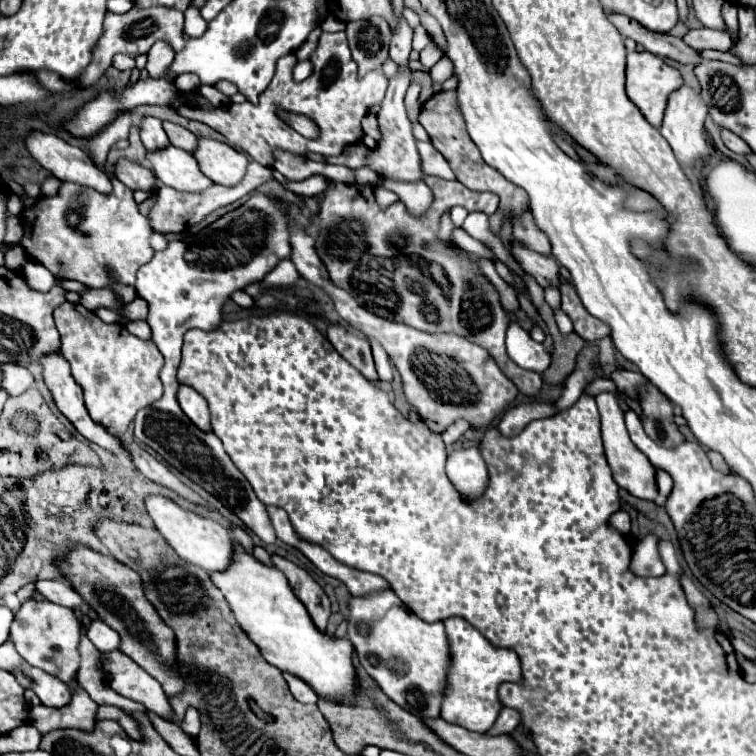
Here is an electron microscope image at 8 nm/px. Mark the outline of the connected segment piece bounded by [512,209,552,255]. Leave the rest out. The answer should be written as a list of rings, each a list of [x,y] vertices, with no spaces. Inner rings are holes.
[[[526,209],[524,213],[520,213],[518,217],[514,217],[512,221],[514,225],[514,237],[524,243],[528,249],[542,253],[542,255],[550,255],[552,247],[548,237],[538,229],[538,225],[534,225],[534,217],[530,213],[530,209]]]

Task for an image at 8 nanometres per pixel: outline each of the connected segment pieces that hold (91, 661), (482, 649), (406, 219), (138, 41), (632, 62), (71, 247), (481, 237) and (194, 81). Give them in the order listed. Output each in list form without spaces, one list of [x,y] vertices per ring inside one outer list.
[[[82,629],[82,641],[80,641],[80,657],[82,657],[82,665],[76,675],[76,681],[78,685],[82,685],[82,689],[86,689],[86,693],[90,693],[92,701],[98,701],[98,705],[114,705],[130,713],[146,711],[140,703],[132,703],[130,699],[124,699],[114,689],[110,689],[100,667],[100,651],[84,635],[84,629]]]
[[[452,617],[446,619],[446,637],[450,651],[450,667],[448,679],[442,693],[442,709],[440,717],[452,725],[460,725],[468,731],[486,733],[496,717],[498,709],[502,709],[502,701],[498,697],[498,687],[506,681],[520,681],[520,661],[512,649],[496,649],[478,633],[478,629],[470,627],[464,619]]]
[[[426,177],[426,185],[432,189],[434,201],[426,213],[414,217],[406,211],[406,205],[402,205],[402,201],[392,203],[388,209],[380,209],[376,203],[374,187],[370,185],[346,185],[328,179],[328,187],[322,193],[324,199],[320,201],[320,211],[312,221],[312,227],[316,231],[314,247],[318,251],[318,257],[326,265],[326,271],[330,273],[330,281],[334,281],[334,285],[338,285],[340,289],[346,289],[350,295],[356,297],[356,301],[362,307],[380,317],[406,323],[426,333],[456,333],[470,339],[472,343],[482,345],[524,395],[536,395],[542,387],[540,373],[518,367],[506,353],[504,337],[512,319],[504,311],[498,291],[494,289],[490,279],[480,271],[480,267],[474,261],[470,261],[470,253],[458,253],[454,245],[438,239],[438,221],[442,213],[452,209],[454,205],[460,205],[460,195],[472,195],[472,209],[480,209],[480,193],[470,191],[460,181],[446,181],[440,177]]]
[[[152,7],[152,9],[130,9],[128,13],[122,15],[114,15],[114,13],[106,13],[106,21],[104,21],[104,31],[102,37],[98,39],[98,45],[94,47],[94,59],[90,61],[86,73],[82,77],[78,77],[80,85],[92,85],[96,83],[102,73],[110,67],[112,57],[116,53],[124,53],[128,57],[138,57],[142,53],[148,53],[148,49],[154,45],[154,41],[162,39],[168,41],[174,51],[180,51],[184,47],[184,39],[182,39],[182,27],[184,27],[184,15],[176,9],[166,9],[166,7]]]
[[[632,51],[626,59],[626,93],[630,97],[630,101],[642,111],[642,115],[646,117],[646,121],[660,129],[662,125],[662,115],[666,109],[666,99],[672,91],[676,91],[682,85],[682,75],[678,73],[678,69],[670,67],[668,63],[664,63],[664,59],[648,53],[648,51]]]
[[[110,175],[112,193],[98,193],[96,189],[64,181],[54,197],[42,197],[32,207],[24,209],[20,219],[26,235],[18,241],[28,257],[44,265],[60,279],[78,281],[86,287],[108,287],[106,267],[126,283],[134,285],[136,271],[154,257],[150,247],[150,223],[140,215],[132,197],[132,189]]]
[[[480,211],[469,213],[466,217],[466,223],[463,223],[464,229],[471,237],[482,242],[488,249],[492,249],[496,253],[496,257],[510,269],[514,271],[520,279],[524,279],[524,271],[520,271],[520,265],[508,255],[508,251],[504,249],[500,237],[496,237],[490,229],[489,217]]]
[[[185,73],[175,79],[175,86],[181,93],[188,93],[197,90],[200,86],[199,77],[193,73]]]

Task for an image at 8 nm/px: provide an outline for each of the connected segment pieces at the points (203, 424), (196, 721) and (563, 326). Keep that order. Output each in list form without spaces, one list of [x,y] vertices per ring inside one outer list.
[[[182,385],[178,389],[178,403],[182,411],[188,415],[188,419],[200,429],[200,431],[210,431],[210,413],[208,413],[208,403],[204,401],[202,395],[194,393],[194,389]]]
[[[190,707],[190,709],[186,711],[186,717],[182,719],[180,727],[182,727],[182,731],[184,731],[188,737],[194,739],[194,737],[198,735],[198,731],[200,731],[200,715],[198,715],[198,711]]]
[[[556,309],[556,311],[554,311],[554,319],[556,319],[558,329],[560,329],[562,333],[572,333],[572,321],[570,321],[570,317],[568,317],[562,309]]]

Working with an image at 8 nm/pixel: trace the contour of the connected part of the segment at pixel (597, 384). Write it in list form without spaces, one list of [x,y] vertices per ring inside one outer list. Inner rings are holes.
[[[594,379],[594,381],[584,389],[584,393],[590,395],[590,397],[596,397],[596,395],[602,393],[602,391],[612,391],[612,393],[616,393],[616,385],[614,385],[610,379]]]

